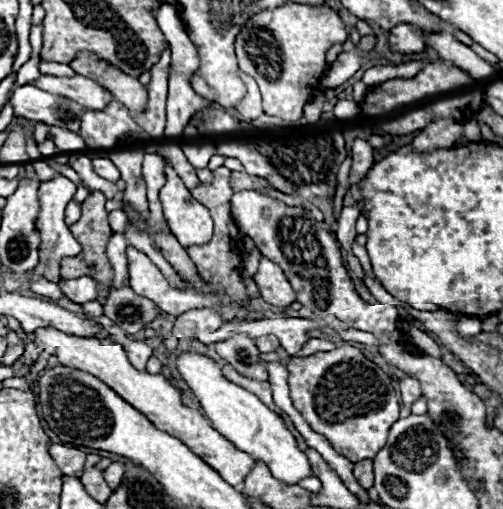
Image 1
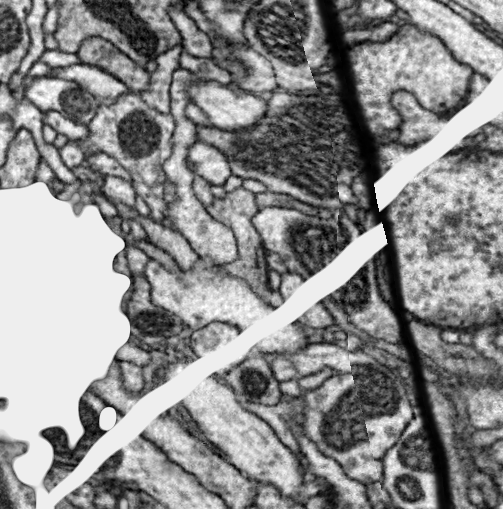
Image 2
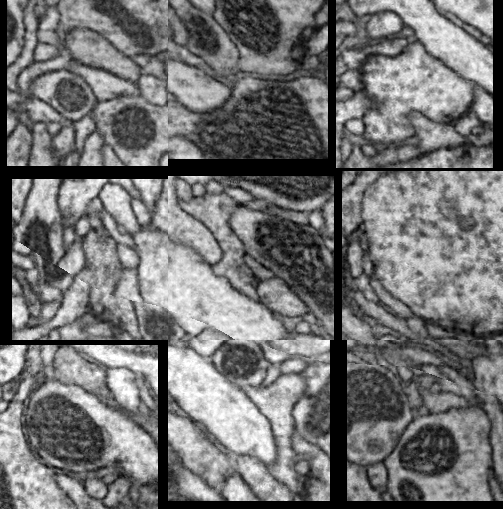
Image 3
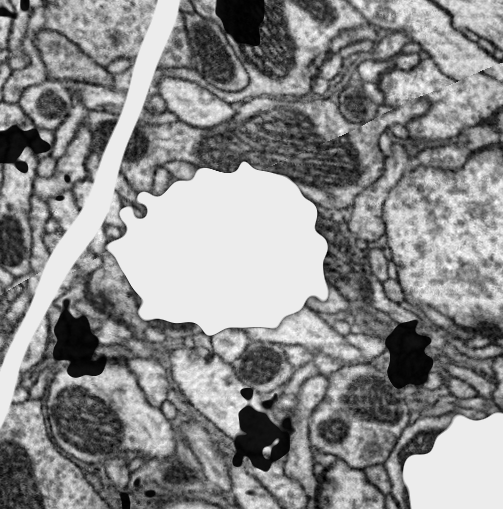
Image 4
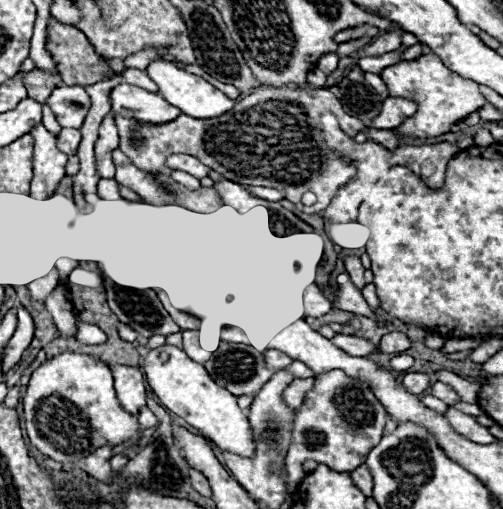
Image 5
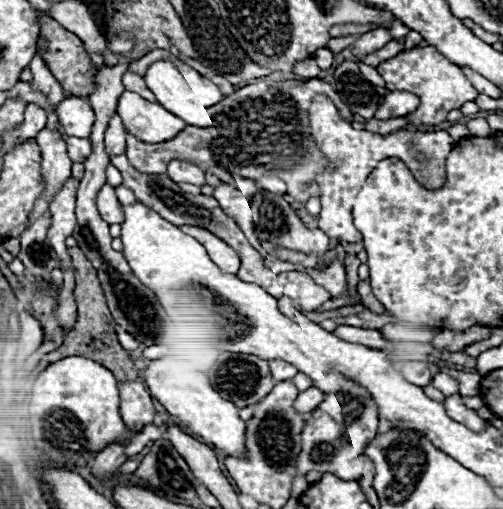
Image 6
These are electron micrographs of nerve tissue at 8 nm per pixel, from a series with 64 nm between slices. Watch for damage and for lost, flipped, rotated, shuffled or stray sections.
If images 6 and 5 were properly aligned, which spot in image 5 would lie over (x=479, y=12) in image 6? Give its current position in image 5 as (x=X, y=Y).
(x=483, y=21)

